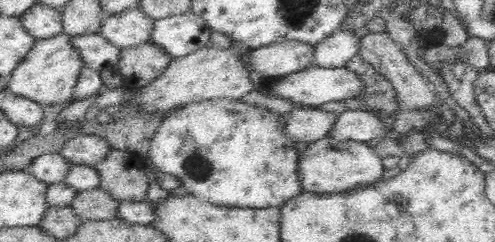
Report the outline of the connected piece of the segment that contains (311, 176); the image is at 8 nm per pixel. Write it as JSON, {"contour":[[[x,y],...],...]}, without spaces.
{"contour":[[[330,136],[311,142],[303,151],[303,186],[306,192],[317,194],[355,191],[372,187],[384,179],[383,159],[366,142],[340,141]]]}

